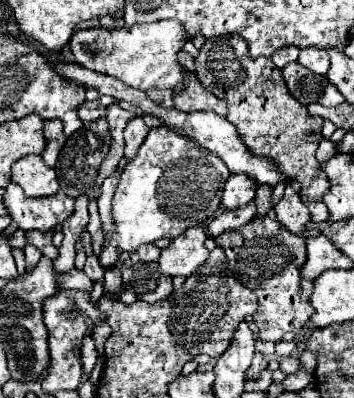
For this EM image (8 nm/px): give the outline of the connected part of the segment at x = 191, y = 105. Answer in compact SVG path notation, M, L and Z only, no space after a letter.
M182 68L184 76L184 98L174 100L174 108L182 112L196 112L196 110L210 110L220 116L226 116L226 102L216 98L212 92L202 88L196 76Z

